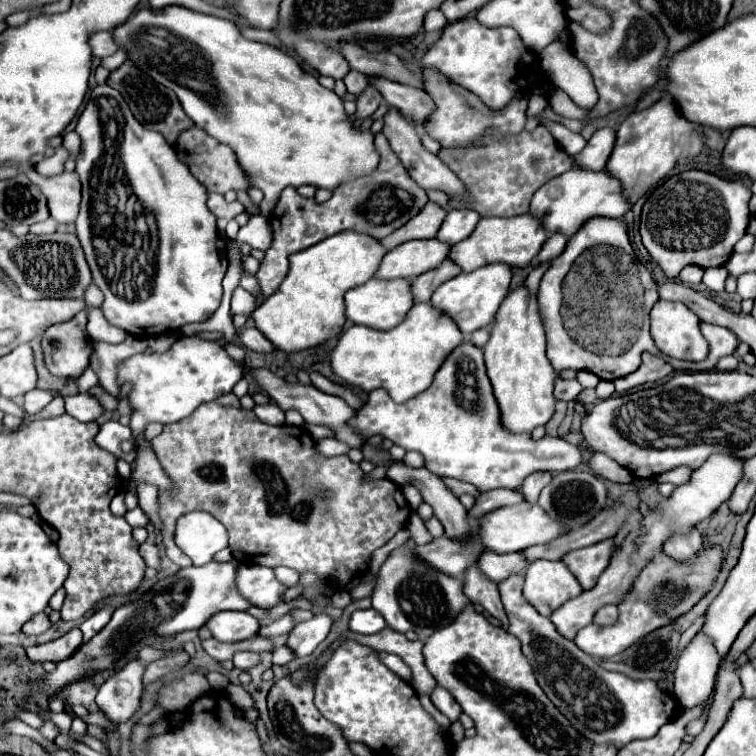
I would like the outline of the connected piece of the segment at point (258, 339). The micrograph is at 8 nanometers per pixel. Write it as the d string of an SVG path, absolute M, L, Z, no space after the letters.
M245 329L239 335L241 335L241 341L257 353L273 353L275 351L273 343L265 335L261 335L257 329Z

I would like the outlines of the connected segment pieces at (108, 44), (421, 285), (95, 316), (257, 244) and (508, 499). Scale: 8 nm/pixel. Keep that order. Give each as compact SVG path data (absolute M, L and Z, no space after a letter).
M95 31L91 37L89 37L89 45L91 45L91 51L95 57L103 59L103 57L109 57L117 51L117 45L113 43L113 37L109 31Z
M445 259L439 267L421 273L421 275L413 281L413 285L411 285L415 303L417 303L417 301L429 301L431 295L433 295L433 291L435 291L441 283L449 281L451 277L455 277L455 275L459 275L459 273L461 273L461 271L457 269L457 265L453 265L453 261L449 261L449 259Z
M89 309L89 325L87 325L89 337L93 341L109 341L109 343L121 343L125 341L127 333L123 329L117 329L113 325L109 325L109 321L105 321L103 313L99 309Z
M255 215L248 223L240 227L236 241L240 244L247 243L253 249L267 251L273 241L273 229L263 215Z
M493 489L493 491L481 493L477 497L477 503L469 511L469 517L481 517L485 513L491 513L491 511L499 509L499 507L517 505L521 501L523 501L523 495L519 491L513 491L513 489Z

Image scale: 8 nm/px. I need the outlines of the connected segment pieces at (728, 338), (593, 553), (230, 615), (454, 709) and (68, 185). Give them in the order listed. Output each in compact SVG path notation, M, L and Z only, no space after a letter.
M705 322L700 323L700 329L705 339L709 341L709 347L711 347L707 359L701 361L701 363L671 359L671 365L673 365L675 371L711 371L711 369L715 369L715 365L721 357L733 355L733 351L739 345L737 335L729 329L723 329L719 325L707 325Z
M605 539L605 541L599 541L597 545L589 545L585 549L577 549L573 553L567 553L563 557L563 561L573 571L573 575L579 579L581 587L591 589L597 583L599 575L609 565L613 547L615 547L615 541Z
M247 611L217 613L205 623L205 627L217 641L227 641L227 643L245 641L259 633L259 621Z
M437 685L435 691L431 693L431 701L433 701L433 705L435 705L451 723L459 719L461 707L459 707L457 701L451 697L451 693L447 693L447 689L443 689L443 687Z
M25 169L23 171L33 183L37 183L43 191L43 195L47 197L47 205L49 205L49 211L51 211L51 217L57 221L57 223L73 223L77 219L77 209L79 209L79 203L81 203L81 183L77 181L77 173L61 173L57 177L41 177L35 169Z

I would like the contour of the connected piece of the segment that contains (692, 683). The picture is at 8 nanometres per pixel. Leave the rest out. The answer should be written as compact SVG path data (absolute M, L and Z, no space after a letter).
M697 633L677 659L675 667L675 697L683 707L693 707L709 699L715 687L721 655L711 637Z

